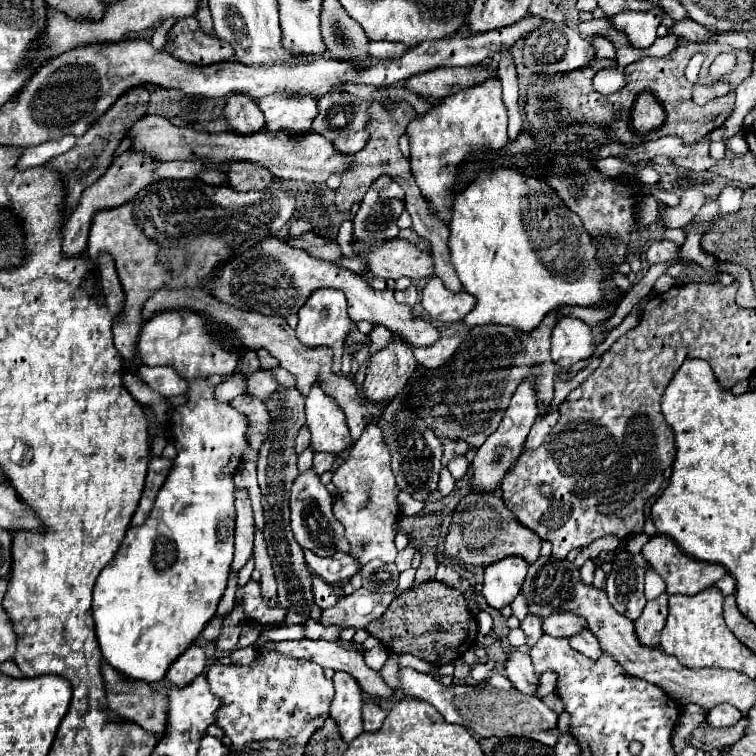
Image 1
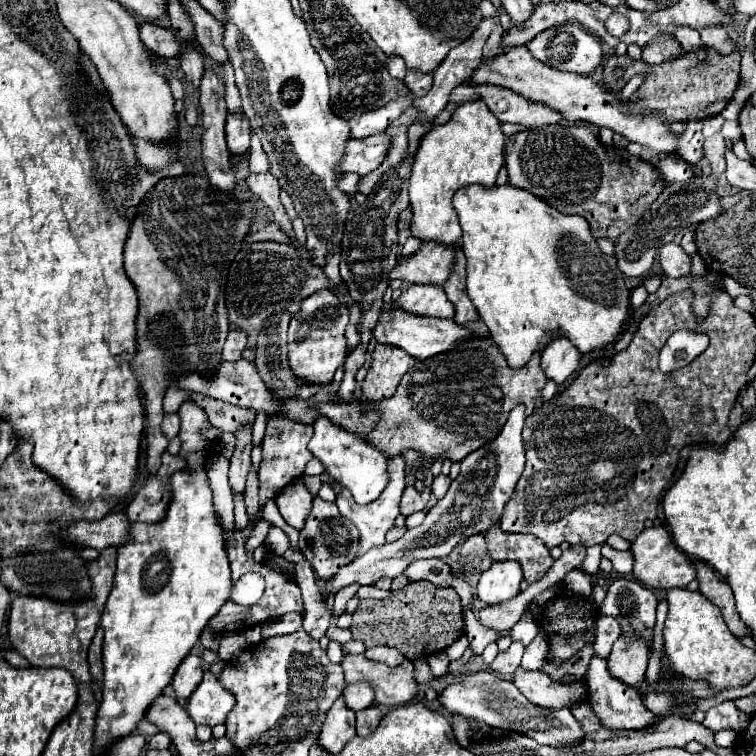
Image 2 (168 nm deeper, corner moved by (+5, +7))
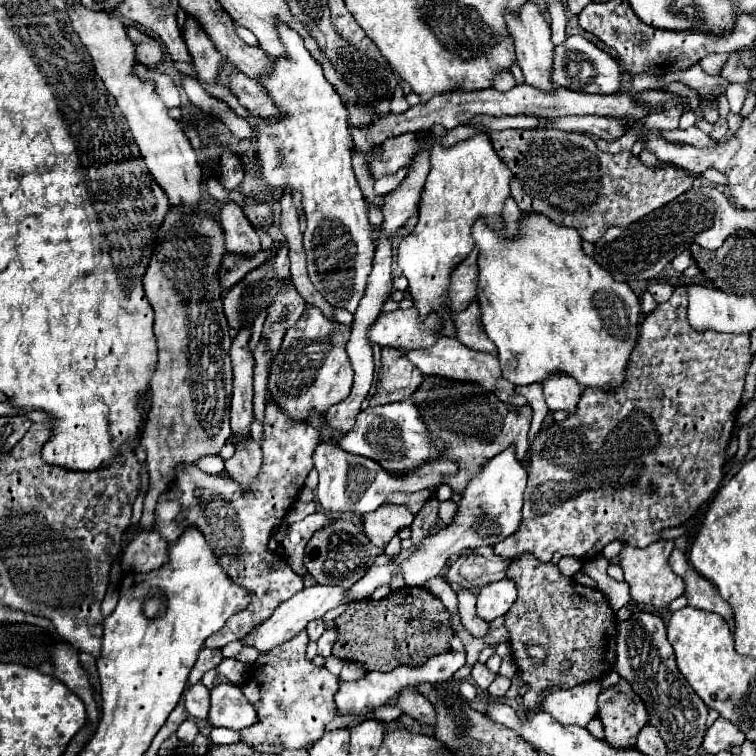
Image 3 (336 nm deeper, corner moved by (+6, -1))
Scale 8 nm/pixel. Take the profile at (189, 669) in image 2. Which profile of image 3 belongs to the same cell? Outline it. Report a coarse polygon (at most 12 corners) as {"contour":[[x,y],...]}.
{"contour":[[202,682],[184,692],[192,718],[208,720],[210,690]]}

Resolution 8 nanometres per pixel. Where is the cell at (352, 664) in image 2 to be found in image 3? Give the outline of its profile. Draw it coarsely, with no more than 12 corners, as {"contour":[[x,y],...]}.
{"contour":[[402,688],[398,708],[426,726],[436,726],[434,706]]}

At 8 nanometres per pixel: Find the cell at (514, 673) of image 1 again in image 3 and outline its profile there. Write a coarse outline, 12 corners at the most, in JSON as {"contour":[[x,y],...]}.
{"contour":[[600,680],[550,690],[542,710],[586,728],[598,716]]}

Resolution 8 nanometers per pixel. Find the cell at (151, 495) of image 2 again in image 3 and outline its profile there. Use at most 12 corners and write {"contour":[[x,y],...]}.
{"contour":[[266,404],[262,468],[242,488],[178,466],[180,512],[252,592],[208,648],[260,626],[304,588],[270,536],[298,498],[318,430]]}

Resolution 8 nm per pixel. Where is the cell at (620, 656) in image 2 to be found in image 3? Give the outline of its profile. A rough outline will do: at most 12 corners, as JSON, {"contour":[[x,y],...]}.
{"contour":[[628,692],[598,696],[604,742],[616,750],[636,746],[646,708]]}

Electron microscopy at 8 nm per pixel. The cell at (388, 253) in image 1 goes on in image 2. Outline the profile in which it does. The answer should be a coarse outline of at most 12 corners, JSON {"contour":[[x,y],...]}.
{"contour":[[423,242],[399,256],[389,280],[443,286],[453,250]]}

